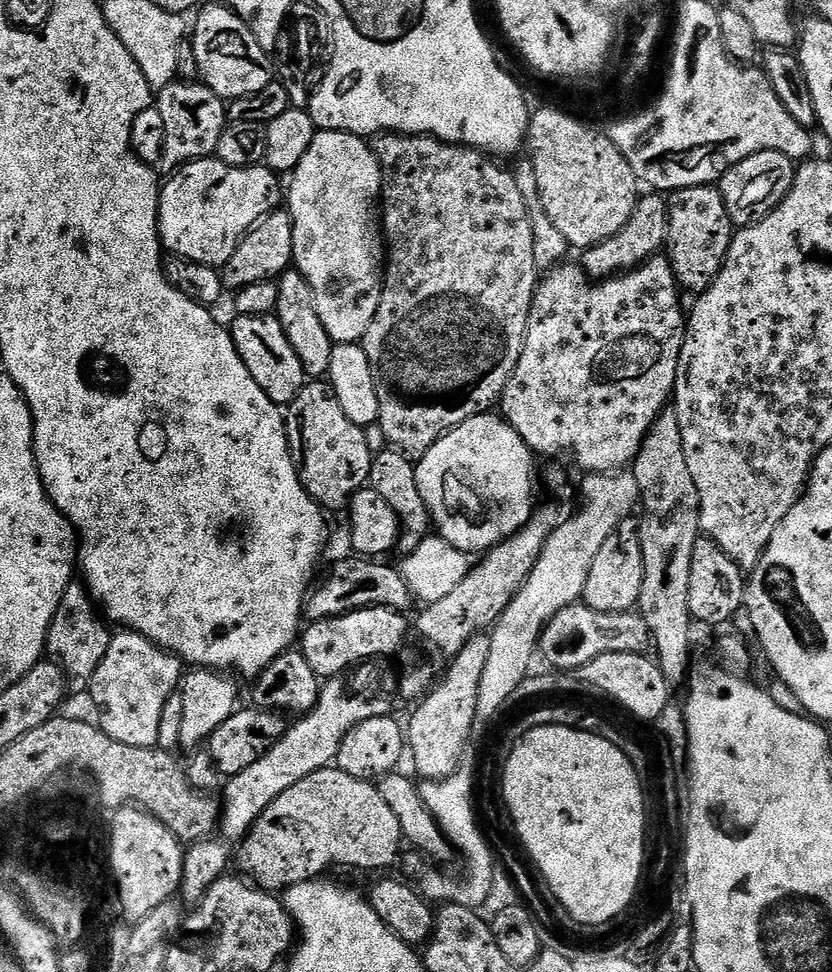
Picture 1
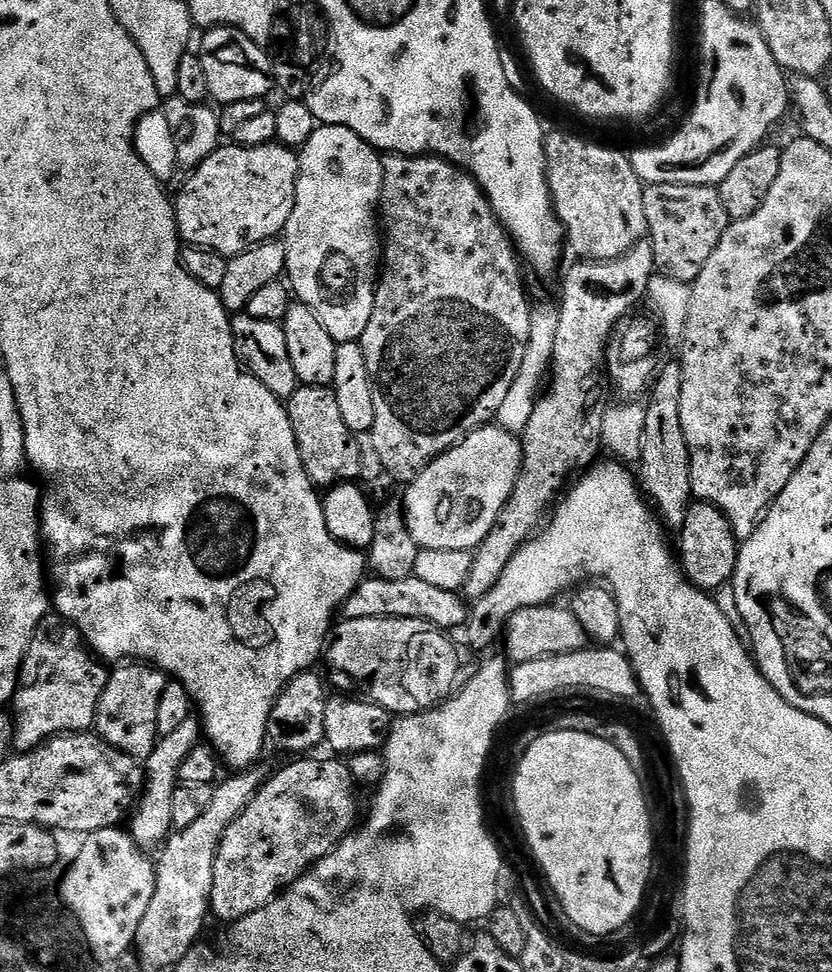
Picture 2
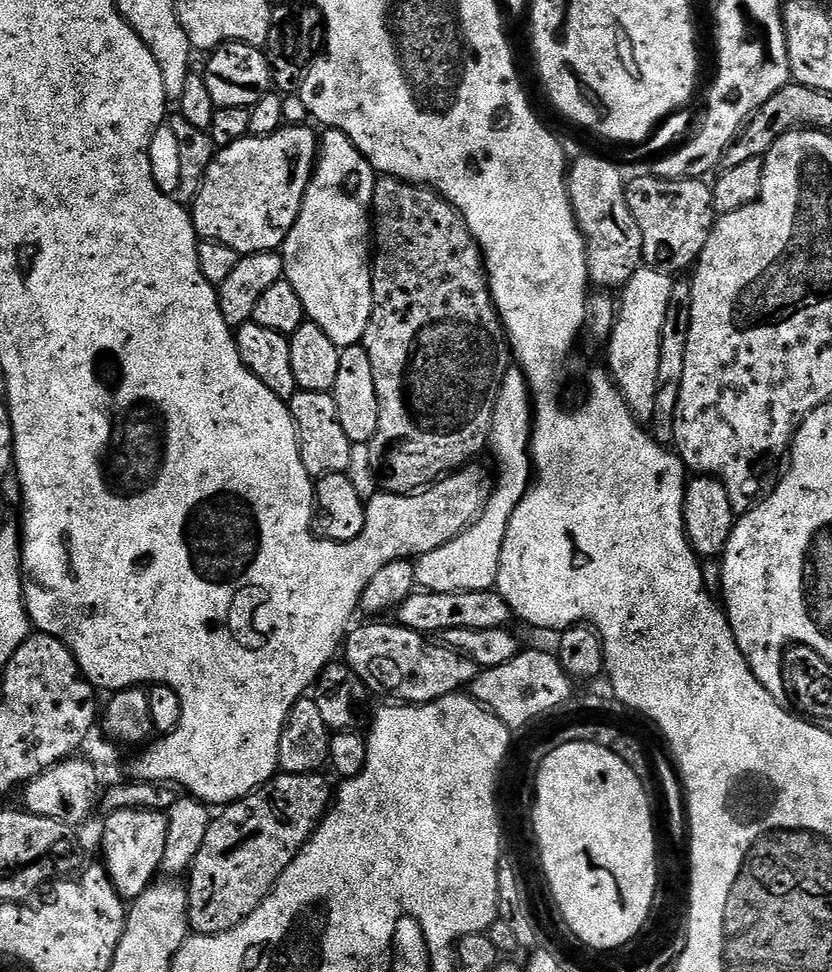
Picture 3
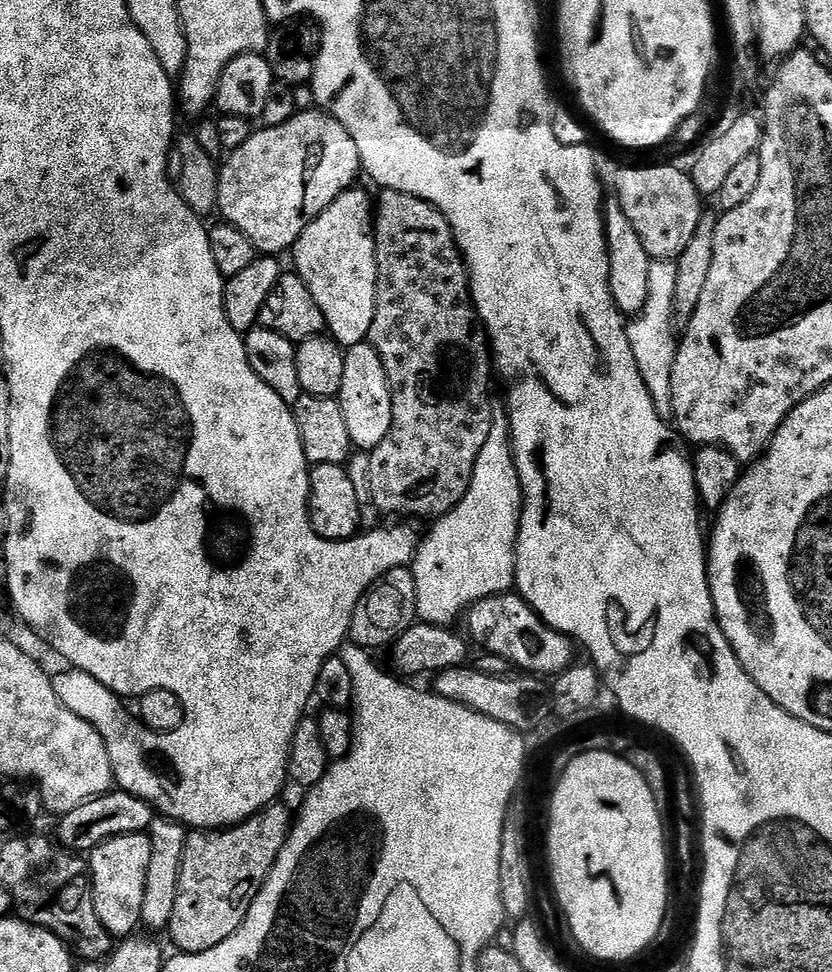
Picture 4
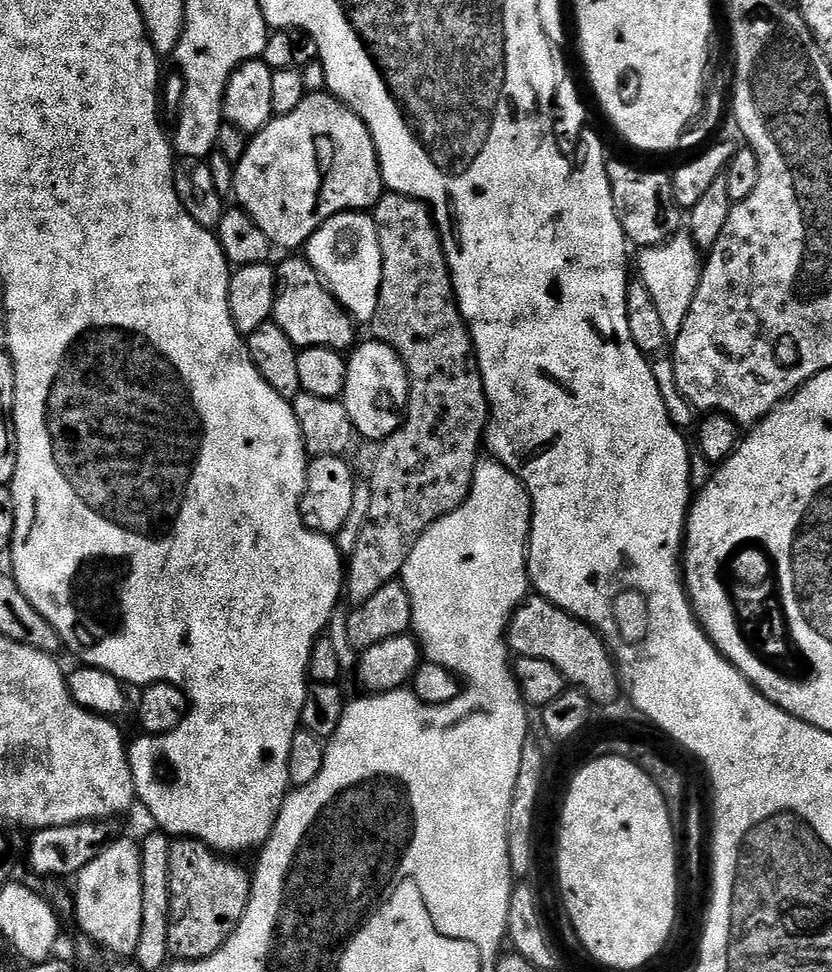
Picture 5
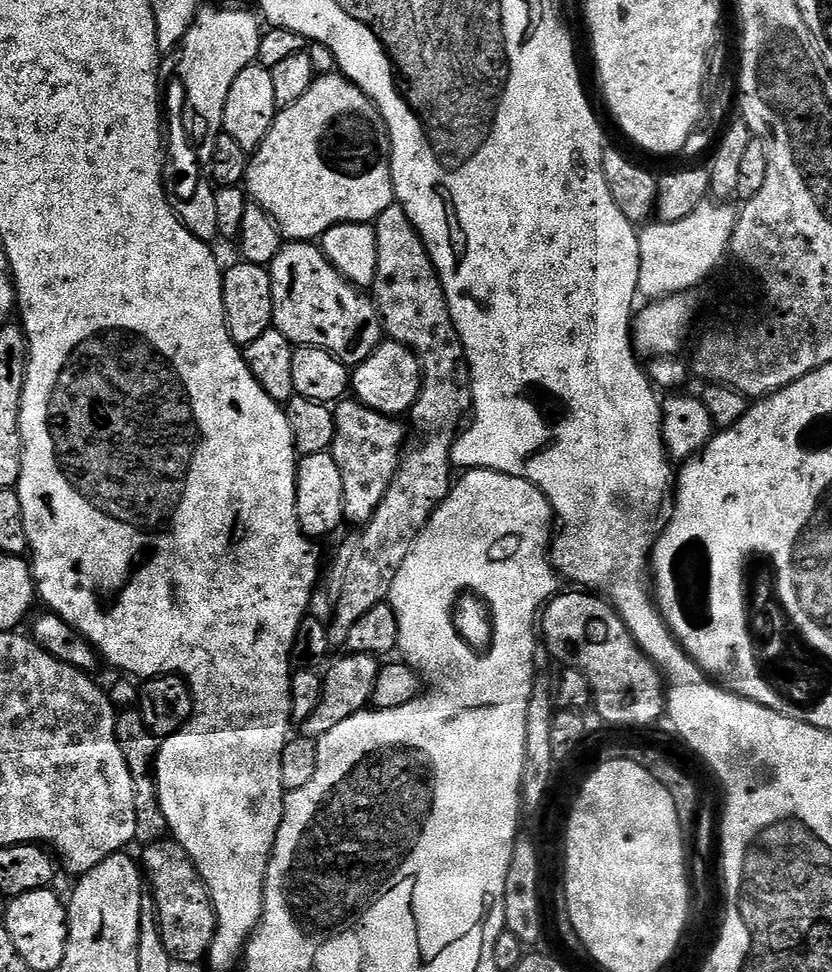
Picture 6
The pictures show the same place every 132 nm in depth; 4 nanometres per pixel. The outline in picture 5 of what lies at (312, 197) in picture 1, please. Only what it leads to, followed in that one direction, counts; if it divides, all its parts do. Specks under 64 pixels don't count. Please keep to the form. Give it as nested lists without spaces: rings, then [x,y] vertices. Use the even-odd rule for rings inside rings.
[[[361,210],[330,218],[309,238],[306,259],[353,321],[360,326],[371,325],[378,310],[378,290],[382,286],[382,246],[378,246],[378,230],[371,215]]]

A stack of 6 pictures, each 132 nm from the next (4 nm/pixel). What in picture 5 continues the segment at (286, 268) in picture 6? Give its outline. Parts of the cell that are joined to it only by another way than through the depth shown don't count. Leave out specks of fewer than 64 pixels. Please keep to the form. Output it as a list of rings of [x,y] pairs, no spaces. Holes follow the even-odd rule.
[[[292,254],[276,268],[276,301],[272,311],[272,320],[290,338],[290,342],[301,348],[333,348],[344,354],[357,343],[357,325],[345,312],[331,292],[324,287],[307,259]]]

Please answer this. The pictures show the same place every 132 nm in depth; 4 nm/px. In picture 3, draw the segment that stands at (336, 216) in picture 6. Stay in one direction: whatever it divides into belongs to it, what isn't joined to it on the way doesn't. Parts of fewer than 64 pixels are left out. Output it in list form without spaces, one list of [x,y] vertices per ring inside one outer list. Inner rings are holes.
[[[281,126],[268,136],[249,134],[244,139],[219,149],[212,157],[212,165],[204,175],[200,193],[190,208],[197,237],[230,246],[230,250],[241,256],[276,252],[300,216],[300,208],[304,204],[304,195],[312,180],[317,159],[318,136],[308,126]]]

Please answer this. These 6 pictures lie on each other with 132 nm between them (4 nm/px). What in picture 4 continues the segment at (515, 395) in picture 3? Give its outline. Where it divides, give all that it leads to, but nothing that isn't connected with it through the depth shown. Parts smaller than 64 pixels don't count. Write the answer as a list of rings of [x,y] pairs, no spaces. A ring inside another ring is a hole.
[[[504,406],[493,407],[490,438],[478,454],[474,474],[470,478],[470,490],[462,502],[451,512],[439,517],[429,536],[423,537],[416,549],[416,558],[410,567],[416,583],[416,614],[425,624],[452,626],[465,615],[466,609],[487,596],[507,593],[516,583],[516,540],[520,536],[520,514],[524,506],[524,491],[518,478],[518,470],[512,453],[512,435],[508,410]]]

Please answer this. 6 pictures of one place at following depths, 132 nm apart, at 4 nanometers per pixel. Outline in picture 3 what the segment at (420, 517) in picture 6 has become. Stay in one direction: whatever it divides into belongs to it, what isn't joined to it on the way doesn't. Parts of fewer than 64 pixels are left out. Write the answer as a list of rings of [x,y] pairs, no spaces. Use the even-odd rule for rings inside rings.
[[[381,175],[374,186],[374,198],[372,199],[372,210],[374,213],[374,259],[372,261],[372,317],[366,326],[366,334],[362,341],[362,347],[370,358],[370,366],[374,370],[374,386],[378,390],[378,406],[380,407],[380,417],[378,418],[378,430],[374,434],[371,444],[367,445],[369,460],[372,463],[379,487],[381,489],[398,492],[401,494],[412,494],[417,490],[423,490],[436,483],[437,480],[473,463],[472,460],[480,451],[488,448],[488,431],[492,428],[492,415],[496,405],[496,392],[502,386],[505,376],[509,375],[508,363],[513,363],[512,350],[508,346],[508,333],[504,330],[504,323],[500,320],[500,315],[496,309],[496,303],[492,301],[492,292],[488,289],[488,273],[484,271],[484,256],[480,252],[478,242],[472,237],[472,231],[466,226],[462,214],[450,201],[444,199],[439,192],[432,191],[418,184],[409,184],[407,180],[398,180],[394,176]]]

